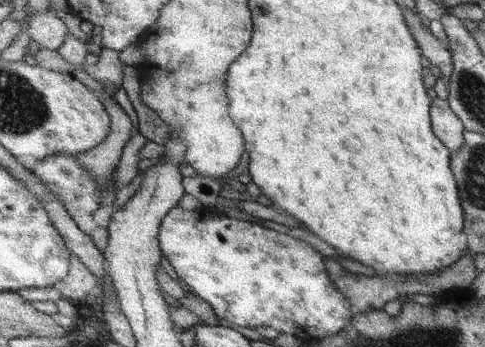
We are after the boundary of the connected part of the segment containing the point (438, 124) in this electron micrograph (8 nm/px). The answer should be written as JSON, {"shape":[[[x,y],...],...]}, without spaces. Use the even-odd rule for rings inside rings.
{"shape":[[[436,98],[433,102],[433,128],[452,152],[461,150],[467,144],[468,128],[448,99]]]}

